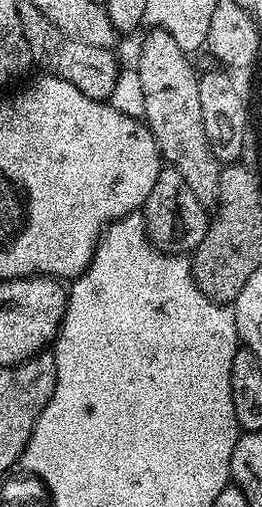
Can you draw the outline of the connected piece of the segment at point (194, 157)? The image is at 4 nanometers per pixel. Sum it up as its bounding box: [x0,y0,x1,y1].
[138,29,223,209]

